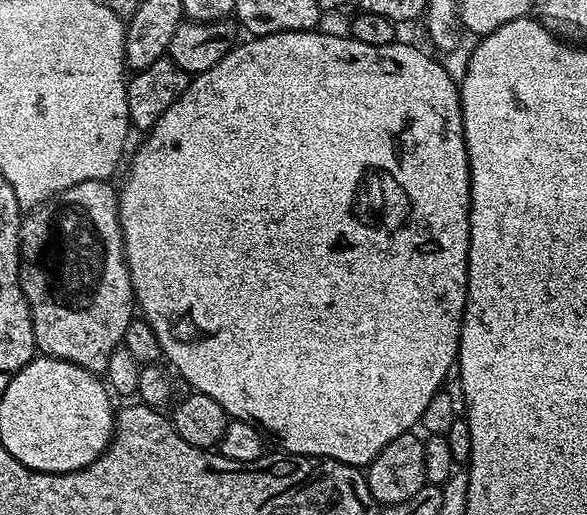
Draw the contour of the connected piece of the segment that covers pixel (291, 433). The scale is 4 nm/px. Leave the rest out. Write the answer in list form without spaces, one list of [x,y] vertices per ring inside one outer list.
[[[320,29],[296,30],[295,32],[275,32],[250,37],[250,42],[238,41],[211,68],[196,75],[190,81],[187,92],[163,112],[153,129],[144,135],[145,143],[133,154],[129,175],[119,186],[117,217],[121,219],[121,235],[125,245],[125,263],[131,276],[133,297],[140,317],[159,336],[159,346],[164,361],[190,387],[190,391],[209,396],[225,409],[230,419],[251,424],[262,434],[273,438],[282,446],[282,451],[290,454],[307,454],[315,458],[334,458],[358,468],[368,467],[391,440],[410,433],[420,423],[423,408],[431,396],[445,384],[447,370],[457,361],[457,349],[461,339],[461,321],[465,315],[467,284],[469,283],[469,157],[463,136],[463,112],[461,111],[461,92],[458,83],[444,68],[440,61],[428,58],[421,50],[408,46],[402,40],[395,40],[386,46],[363,44],[352,36],[341,34],[321,34]]]

